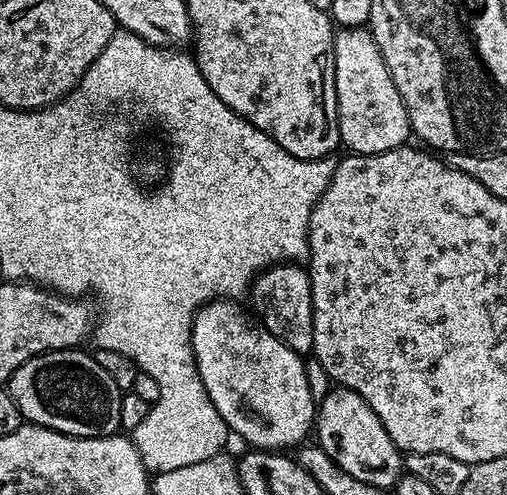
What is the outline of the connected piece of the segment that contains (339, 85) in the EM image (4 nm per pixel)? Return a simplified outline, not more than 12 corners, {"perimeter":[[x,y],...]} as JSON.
{"perimeter":[[340,28],[334,84],[353,154],[410,138],[406,104],[367,28]]}

